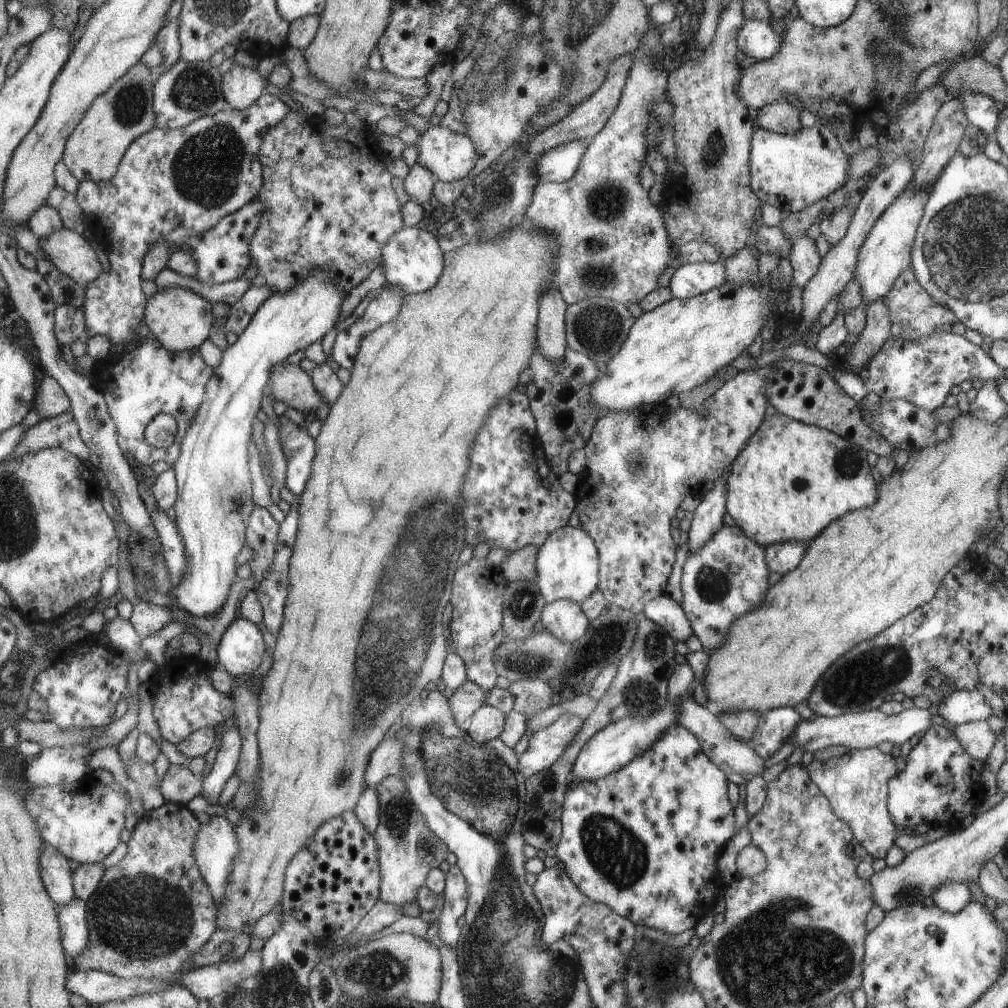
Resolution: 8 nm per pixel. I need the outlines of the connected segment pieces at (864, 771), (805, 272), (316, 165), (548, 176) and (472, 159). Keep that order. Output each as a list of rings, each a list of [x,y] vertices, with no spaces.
[[[877,747],[849,749],[825,762],[813,759],[805,768],[817,788],[828,797],[835,816],[848,824],[853,840],[863,846],[872,859],[883,859],[899,832],[887,807],[888,780],[898,771],[890,753],[883,754]]]
[[[799,235],[790,246],[789,264],[792,266],[791,284],[803,288],[806,282],[816,273],[820,263],[814,240],[807,235]]]
[[[299,109],[292,110],[276,127],[270,128],[266,132],[260,150],[260,157],[261,162],[264,164],[265,184],[258,196],[265,201],[266,211],[261,219],[261,226],[257,229],[252,242],[252,258],[258,265],[258,274],[265,279],[265,285],[271,288],[273,295],[287,292],[297,286],[309,273],[323,271],[349,294],[353,288],[363,283],[365,279],[373,274],[376,268],[383,264],[384,248],[388,240],[406,226],[406,224],[403,224],[401,202],[399,202],[397,192],[393,188],[393,176],[387,170],[387,162],[392,157],[383,150],[377,132],[370,124],[364,124],[362,131],[353,130],[345,122],[342,125],[333,126],[325,120],[323,115],[306,115]]]
[[[581,139],[564,141],[552,148],[551,151],[547,151],[536,162],[538,184],[550,183],[551,181],[556,183],[568,181],[575,174],[587,144],[587,141]]]
[[[439,125],[429,127],[422,133],[419,140],[419,163],[425,165],[441,181],[458,181],[466,176],[476,166],[477,149],[471,137],[456,134],[449,128]]]

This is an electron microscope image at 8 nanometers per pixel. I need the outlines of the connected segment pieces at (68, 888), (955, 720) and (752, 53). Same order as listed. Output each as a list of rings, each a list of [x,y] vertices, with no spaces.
[[[45,844],[40,863],[41,874],[52,899],[58,905],[69,904],[76,897],[69,859],[58,848]]]
[[[959,687],[938,704],[937,712],[954,726],[967,721],[985,721],[991,715],[991,708],[976,688],[966,691]]]
[[[745,19],[737,33],[737,48],[751,61],[772,58],[781,48],[779,36],[773,32],[768,22]]]

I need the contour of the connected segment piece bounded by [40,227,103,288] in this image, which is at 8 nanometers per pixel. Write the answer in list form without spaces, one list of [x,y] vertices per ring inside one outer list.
[[[67,227],[48,239],[40,239],[40,247],[63,274],[76,280],[83,288],[103,274],[93,246],[81,234]]]

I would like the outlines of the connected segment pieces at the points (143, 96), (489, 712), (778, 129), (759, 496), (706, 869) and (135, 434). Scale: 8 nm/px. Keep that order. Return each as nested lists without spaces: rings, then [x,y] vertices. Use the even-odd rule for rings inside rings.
[[[139,61],[105,94],[94,100],[85,118],[69,137],[63,158],[68,170],[80,183],[112,179],[128,148],[139,136],[156,128],[155,82],[153,68]]]
[[[485,704],[473,713],[465,730],[475,743],[483,745],[500,738],[506,727],[506,717],[499,708]]]
[[[787,100],[767,103],[754,115],[758,127],[774,133],[791,134],[802,127],[798,110]]]
[[[777,411],[760,423],[727,471],[727,512],[741,532],[762,547],[785,541],[811,541],[841,515],[870,507],[875,502],[874,474],[863,448],[834,432],[793,420]]]
[[[671,725],[657,737],[656,743],[652,747],[630,760],[619,770],[611,771],[600,779],[592,781],[585,779],[569,783],[562,814],[564,829],[562,830],[562,839],[556,848],[556,857],[563,862],[572,883],[584,893],[587,900],[606,904],[614,913],[632,921],[634,925],[642,924],[649,928],[663,930],[670,935],[679,935],[691,929],[691,926],[697,922],[697,918],[713,906],[711,900],[715,901],[715,896],[718,896],[720,892],[720,885],[723,885],[717,871],[717,858],[723,852],[727,840],[735,834],[733,806],[729,806],[725,786],[727,786],[727,782],[725,782],[723,771],[717,768],[716,764],[712,764],[703,754],[695,736],[686,728]]]
[[[148,337],[134,344],[125,353],[123,360],[119,359],[117,366],[109,364],[109,374],[105,370],[105,389],[102,392],[105,395],[106,401],[111,416],[118,424],[119,444],[125,456],[129,460],[148,466],[152,466],[159,460],[166,461],[173,466],[182,451],[182,442],[189,429],[193,426],[197,413],[200,411],[201,405],[206,401],[206,392],[208,391],[209,381],[215,374],[215,369],[211,368],[205,362],[204,356],[199,349],[186,350],[183,352],[171,352],[161,341],[155,337]],[[161,413],[172,414],[178,420],[180,429],[176,436],[175,443],[168,449],[160,449],[159,447],[150,445],[146,441],[146,428],[148,424],[153,422],[153,419]]]

